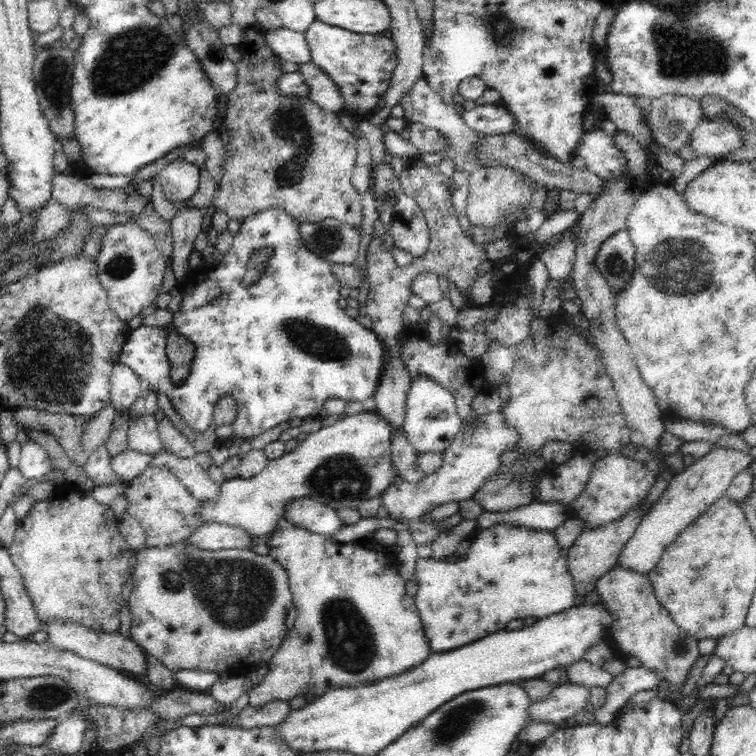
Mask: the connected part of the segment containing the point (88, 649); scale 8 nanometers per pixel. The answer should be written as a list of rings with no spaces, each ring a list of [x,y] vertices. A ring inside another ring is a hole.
[[[41,622],[40,630],[42,632],[46,631],[48,635],[47,641],[57,646],[60,650],[73,652],[86,660],[93,660],[94,662],[100,662],[100,664],[120,669],[120,671],[134,677],[134,679],[142,680],[145,676],[147,659],[145,654],[148,652],[136,641],[132,641],[130,636],[123,636],[120,632],[96,632],[74,622],[50,622],[50,624]]]

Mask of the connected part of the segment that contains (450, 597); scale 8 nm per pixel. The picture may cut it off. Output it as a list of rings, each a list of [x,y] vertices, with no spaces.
[[[497,524],[472,534],[464,556],[446,561],[419,557],[415,569],[418,592],[414,603],[420,613],[424,633],[432,653],[451,651],[481,640],[484,636],[502,631],[512,620],[536,617],[542,619],[573,608],[580,600],[575,590],[568,560],[560,552],[560,543],[553,531],[542,531],[526,526]]]

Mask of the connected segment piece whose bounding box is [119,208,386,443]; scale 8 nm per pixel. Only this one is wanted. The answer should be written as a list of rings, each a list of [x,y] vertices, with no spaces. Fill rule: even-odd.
[[[270,208],[248,216],[241,224],[222,261],[210,268],[210,272],[196,286],[182,287],[183,299],[179,309],[173,312],[169,329],[141,325],[131,330],[119,361],[130,366],[145,386],[165,394],[176,412],[196,432],[203,433],[214,428],[214,406],[222,398],[234,398],[238,409],[236,420],[214,430],[218,443],[224,443],[227,438],[235,436],[250,439],[293,418],[320,416],[324,402],[328,399],[352,402],[372,399],[386,358],[383,342],[376,333],[346,315],[340,307],[338,300],[341,285],[332,274],[331,263],[303,245],[298,220],[282,209]],[[262,248],[271,250],[264,272],[255,283],[245,284],[243,280],[244,274],[248,272],[248,260],[254,250]],[[170,330],[185,336],[193,342],[195,348],[190,374],[179,384],[172,382],[170,377],[166,352]]]

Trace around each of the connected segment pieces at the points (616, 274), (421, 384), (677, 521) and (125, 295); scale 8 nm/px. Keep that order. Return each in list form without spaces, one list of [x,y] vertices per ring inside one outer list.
[[[628,229],[616,232],[598,248],[595,265],[615,292],[623,291],[635,269],[635,246]]]
[[[425,376],[414,377],[406,393],[403,431],[418,454],[442,453],[463,427],[456,408],[456,397],[444,386]]]
[[[714,445],[706,455],[698,457],[693,464],[679,467],[660,500],[644,514],[632,538],[629,538],[622,549],[617,561],[618,566],[642,574],[650,573],[660,561],[668,544],[672,544],[686,526],[692,524],[700,514],[704,514],[708,506],[714,504],[714,500],[725,496],[734,477],[748,467],[753,460],[751,454],[741,450]]]
[[[134,220],[112,225],[101,238],[100,252],[95,258],[97,277],[107,292],[107,301],[114,314],[125,321],[139,315],[156,302],[160,294],[169,259],[160,252],[152,235]]]

